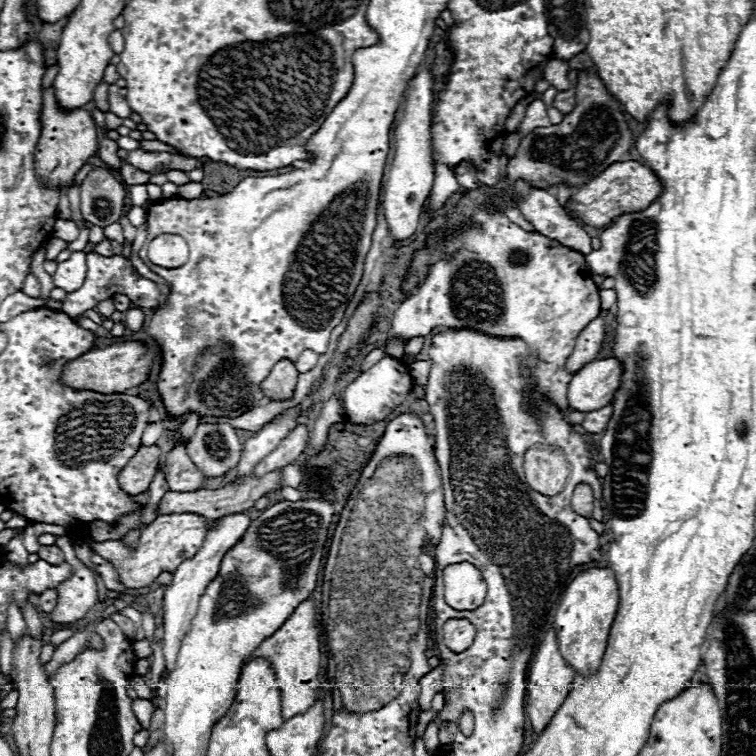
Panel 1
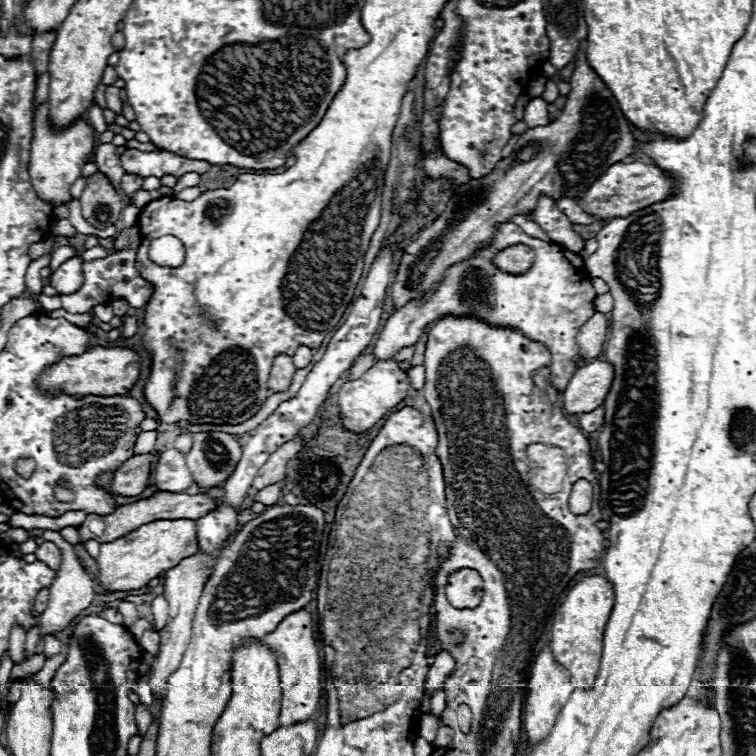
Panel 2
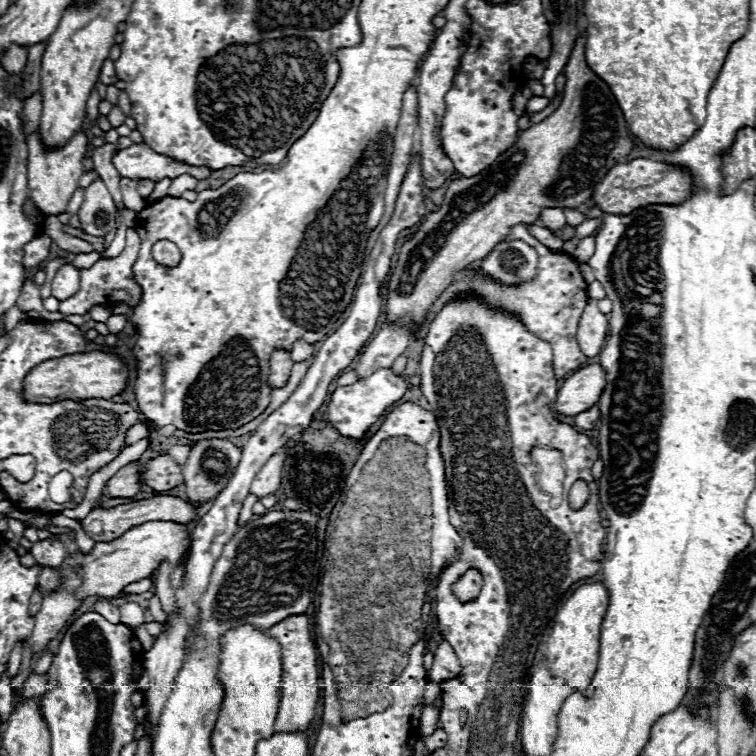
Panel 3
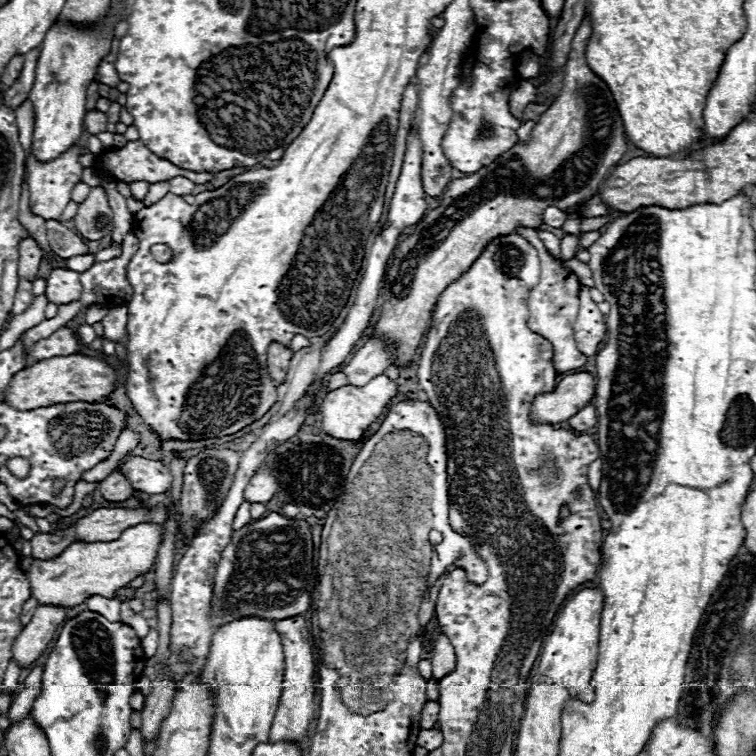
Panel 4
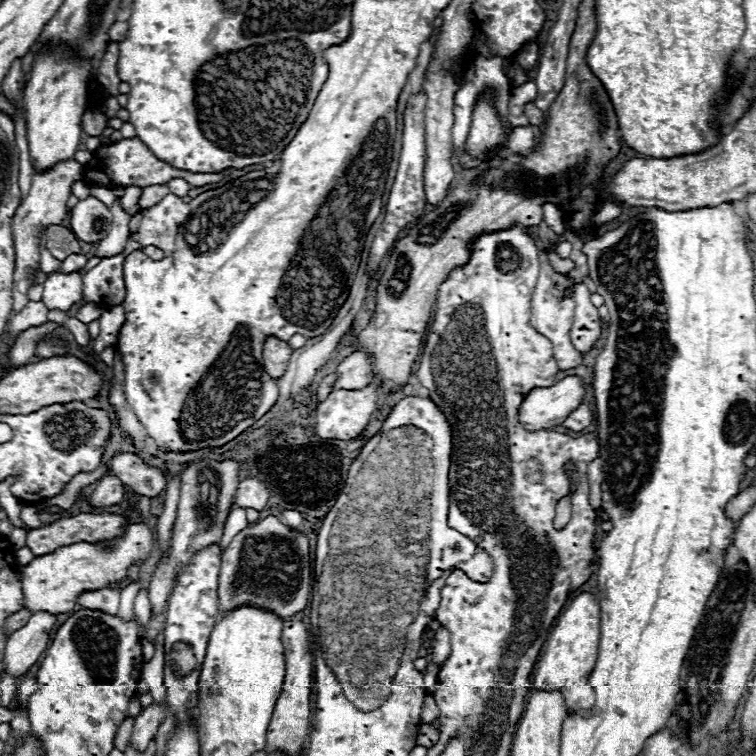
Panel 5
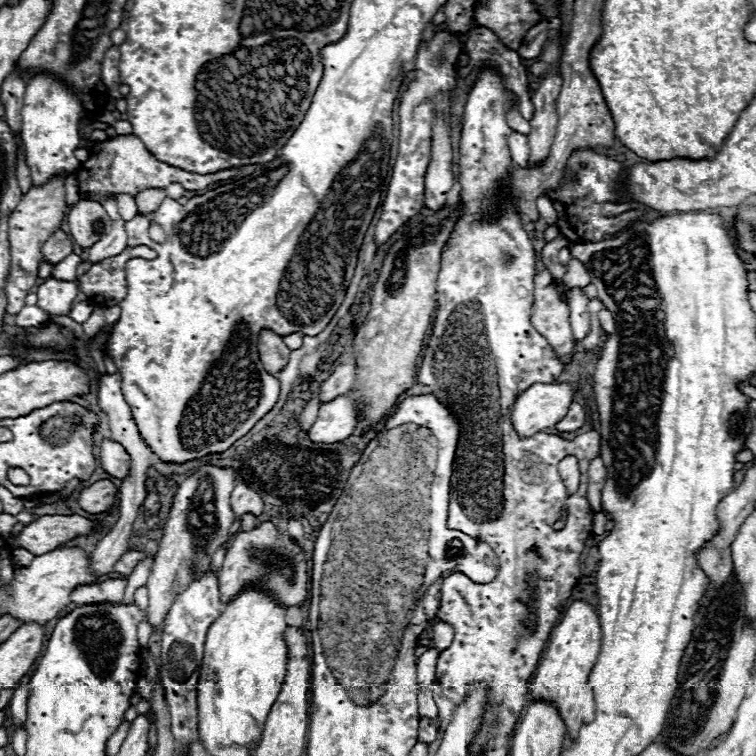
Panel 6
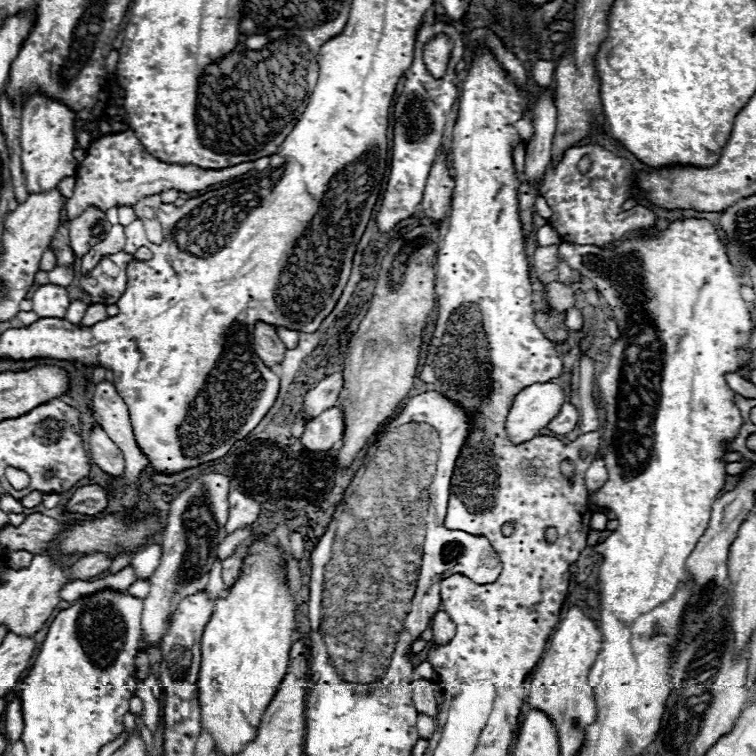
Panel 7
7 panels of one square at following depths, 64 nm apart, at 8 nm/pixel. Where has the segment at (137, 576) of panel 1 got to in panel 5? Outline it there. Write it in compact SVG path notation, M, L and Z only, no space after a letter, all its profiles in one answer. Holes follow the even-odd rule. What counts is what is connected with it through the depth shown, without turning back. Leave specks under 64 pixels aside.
M138 522L128 526L126 534L112 548L106 548L102 544L78 542L58 548L52 554L36 556L30 564L20 566L18 570L24 590L24 606L28 606L32 614L38 610L46 610L50 614L70 612L78 604L78 594L86 590L108 588L112 584L128 580L128 568L134 562L144 562L150 556L152 546L154 546L154 532L146 524Z

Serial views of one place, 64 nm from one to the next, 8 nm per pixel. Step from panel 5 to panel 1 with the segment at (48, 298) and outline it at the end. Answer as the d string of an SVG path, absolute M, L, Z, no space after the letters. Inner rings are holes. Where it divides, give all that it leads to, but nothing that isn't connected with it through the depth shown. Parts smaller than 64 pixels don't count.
M72 252L70 258L60 262L56 272L52 274L54 286L58 286L66 292L78 290L78 286L82 286L84 278L86 278L86 252Z

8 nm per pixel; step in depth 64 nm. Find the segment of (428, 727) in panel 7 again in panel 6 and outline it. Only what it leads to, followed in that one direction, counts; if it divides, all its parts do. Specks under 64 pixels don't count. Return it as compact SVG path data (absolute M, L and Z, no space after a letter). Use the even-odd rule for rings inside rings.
M422 718L422 720L420 720L420 728L418 728L418 732L420 732L420 734L418 734L418 740L430 744L430 742L434 742L436 736L438 736L438 724L436 724L434 720Z

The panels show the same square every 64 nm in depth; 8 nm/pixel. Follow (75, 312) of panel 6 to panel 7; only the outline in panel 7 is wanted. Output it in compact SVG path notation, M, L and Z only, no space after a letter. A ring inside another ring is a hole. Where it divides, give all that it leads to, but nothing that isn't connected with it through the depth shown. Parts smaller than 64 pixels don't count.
M72 300L70 302L70 306L68 306L68 310L66 310L66 320L68 322L72 322L72 324L80 324L82 322L82 316L84 316L84 312L88 310L88 306L84 304L84 302L76 302L76 300Z

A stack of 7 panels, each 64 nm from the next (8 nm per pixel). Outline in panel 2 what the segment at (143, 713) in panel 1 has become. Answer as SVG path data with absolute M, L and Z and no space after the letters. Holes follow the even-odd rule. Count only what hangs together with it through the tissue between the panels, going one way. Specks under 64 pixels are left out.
M136 704L134 706L134 712L136 712L136 724L138 724L138 732L140 736L144 736L148 732L148 726L152 722L152 714L148 712L148 708L144 704Z

